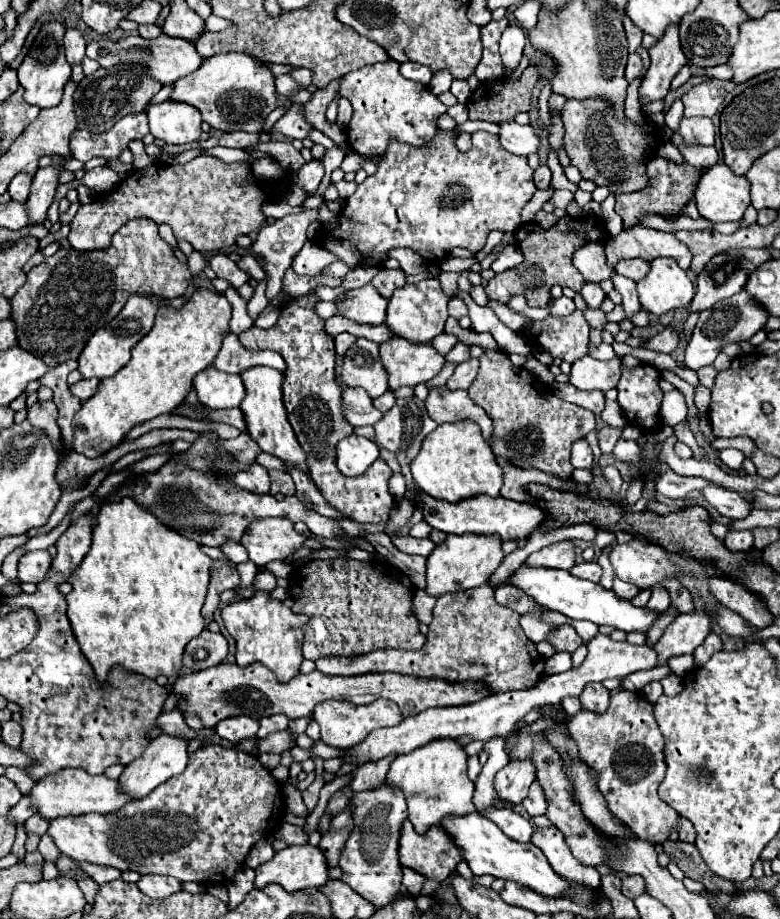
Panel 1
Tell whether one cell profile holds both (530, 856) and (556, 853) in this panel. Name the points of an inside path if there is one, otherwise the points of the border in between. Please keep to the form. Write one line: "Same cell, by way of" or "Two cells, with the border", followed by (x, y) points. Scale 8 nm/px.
Two cells, with the border (531, 841), (543, 852), (551, 868), (558, 872), (561, 878), (586, 884), (591, 888), (600, 887)

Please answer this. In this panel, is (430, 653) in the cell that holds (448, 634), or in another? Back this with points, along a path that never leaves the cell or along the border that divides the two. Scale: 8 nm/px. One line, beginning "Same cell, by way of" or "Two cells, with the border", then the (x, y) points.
Same cell, by way of (445, 649)

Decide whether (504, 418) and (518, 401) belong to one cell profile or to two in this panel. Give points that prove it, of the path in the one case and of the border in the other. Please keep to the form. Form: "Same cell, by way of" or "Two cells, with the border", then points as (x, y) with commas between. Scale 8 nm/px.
Same cell, by way of (515, 412)

